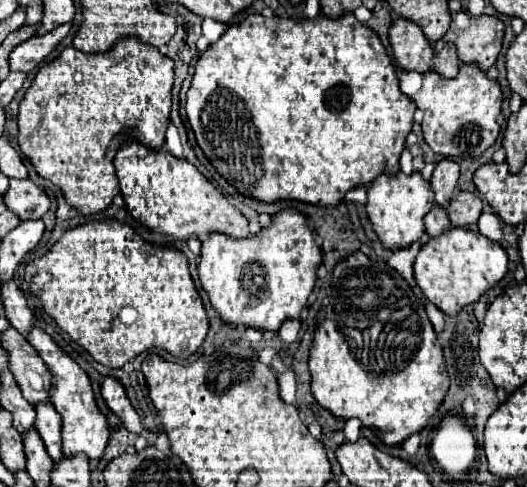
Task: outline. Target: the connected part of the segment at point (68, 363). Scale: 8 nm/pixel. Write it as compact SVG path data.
M34 327L30 331L30 335L26 337L30 341L30 345L40 353L40 357L44 359L44 363L50 367L52 371L52 389L50 389L50 397L52 403L56 407L56 411L62 415L62 449L64 455L78 455L78 453L86 453L88 459L92 461L100 461L102 453L108 445L110 439L110 427L108 427L108 419L106 415L98 409L96 399L94 399L94 391L90 385L90 377L86 375L86 371L60 347L54 343L54 339L42 331L40 327Z

